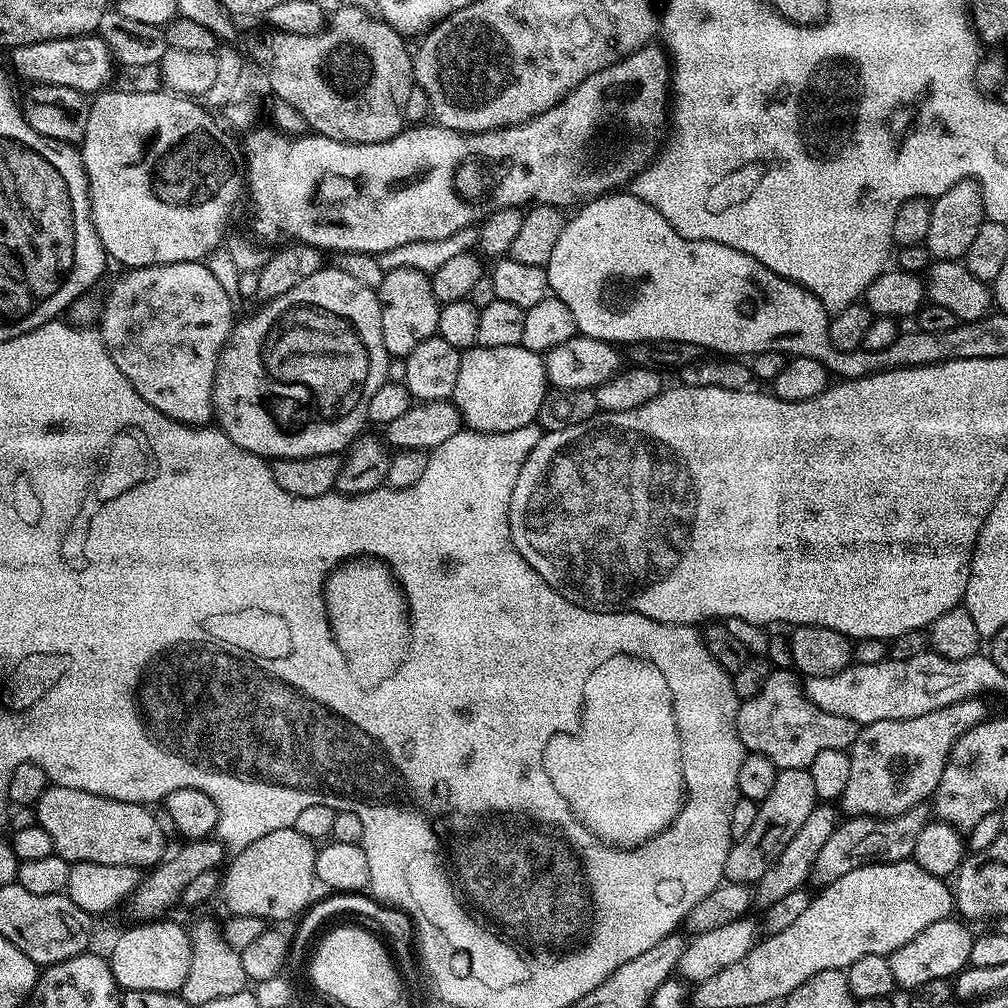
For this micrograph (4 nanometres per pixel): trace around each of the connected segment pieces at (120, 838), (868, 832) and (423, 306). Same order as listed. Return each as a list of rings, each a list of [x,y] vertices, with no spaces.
[[[49,786],[35,804],[36,823],[50,834],[54,853],[69,864],[105,864],[151,869],[165,859],[166,841],[158,830],[153,813],[143,804],[118,802],[86,790],[70,790],[66,786]]]
[[[917,806],[897,816],[854,816],[837,823],[830,838],[826,838],[826,843],[822,845],[818,858],[814,858],[811,883],[817,886],[833,884],[838,882],[838,878],[850,874],[850,870],[858,870],[867,864],[889,864],[909,859],[918,842],[918,834],[922,834],[924,825],[929,823],[930,812],[926,809]]]
[[[399,268],[385,272],[379,278],[384,348],[389,357],[403,358],[410,354],[410,350],[414,350],[414,346],[418,346],[418,342],[426,342],[426,338],[436,335],[442,305],[436,299],[431,275],[427,272],[419,272],[417,268]]]

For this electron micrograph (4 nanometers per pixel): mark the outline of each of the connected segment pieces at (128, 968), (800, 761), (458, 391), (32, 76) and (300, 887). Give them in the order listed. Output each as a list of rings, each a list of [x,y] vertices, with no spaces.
[[[157,918],[151,922],[133,923],[133,928],[128,928],[112,944],[110,963],[116,983],[121,989],[129,992],[142,990],[158,990],[159,992],[179,993],[182,982],[186,982],[186,974],[190,974],[190,958],[192,957],[192,938],[187,927],[175,924],[169,918]]]
[[[777,668],[772,671],[770,678],[766,678],[762,690],[754,694],[754,698],[743,701],[736,715],[736,733],[740,743],[748,752],[757,752],[770,762],[774,762],[776,769],[808,768],[822,750],[848,750],[858,738],[861,725],[855,724],[850,718],[838,718],[838,714],[826,714],[826,710],[818,710],[814,702],[804,693],[801,677],[795,671]]]
[[[521,344],[514,346],[490,346],[489,348],[474,347],[461,351],[460,365],[458,366],[458,382],[454,386],[451,394],[451,401],[456,405],[456,409],[460,412],[460,419],[471,431],[474,432],[509,432],[510,430],[518,430],[522,426],[532,424],[537,419],[540,407],[543,404],[544,397],[549,393],[550,385],[548,383],[548,375],[544,369],[544,357],[539,352],[531,352],[526,350]]]
[[[97,34],[91,36],[71,36],[50,42],[34,42],[11,49],[12,64],[22,79],[29,85],[50,84],[70,86],[85,94],[96,94],[105,87],[112,76],[114,59],[106,42]]]
[[[295,826],[270,830],[258,842],[239,849],[222,872],[222,896],[224,892],[227,911],[233,916],[258,916],[266,922],[288,922],[284,920],[299,917],[314,900],[312,887],[318,884],[314,870],[317,851],[314,841],[298,834]]]

